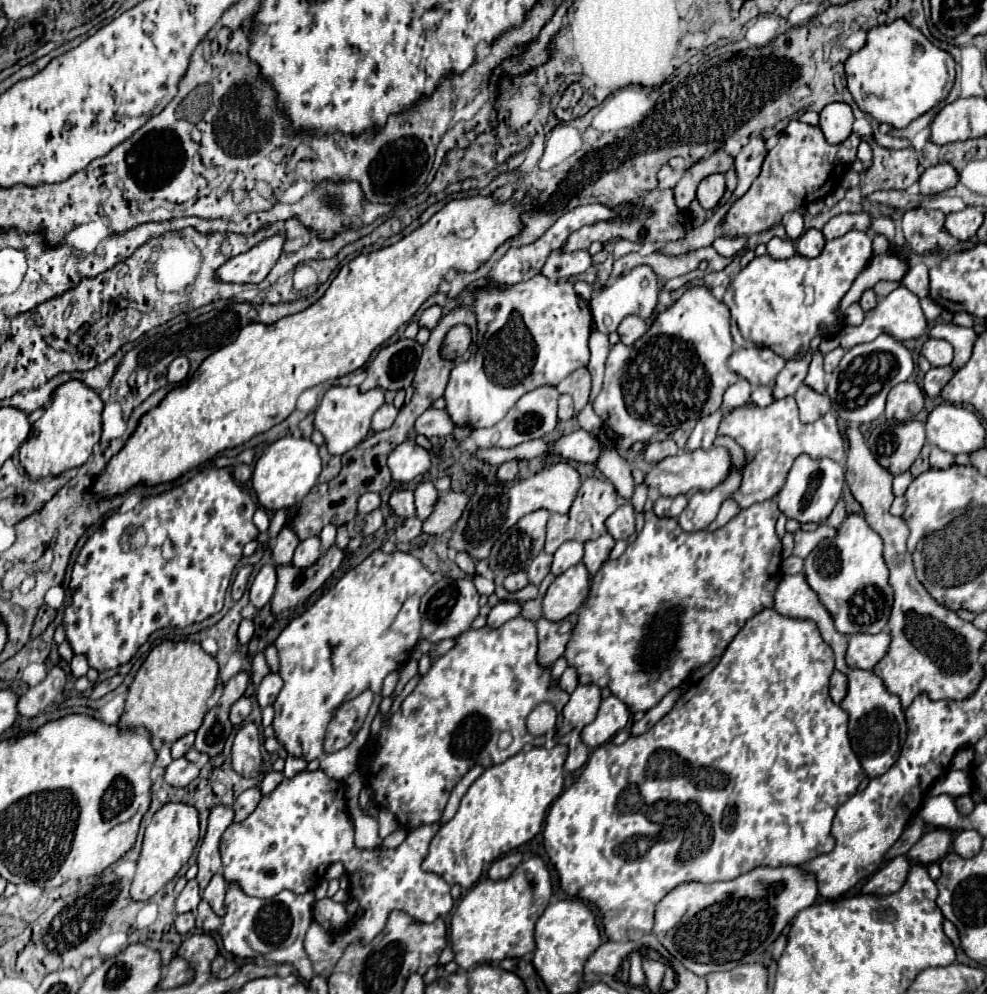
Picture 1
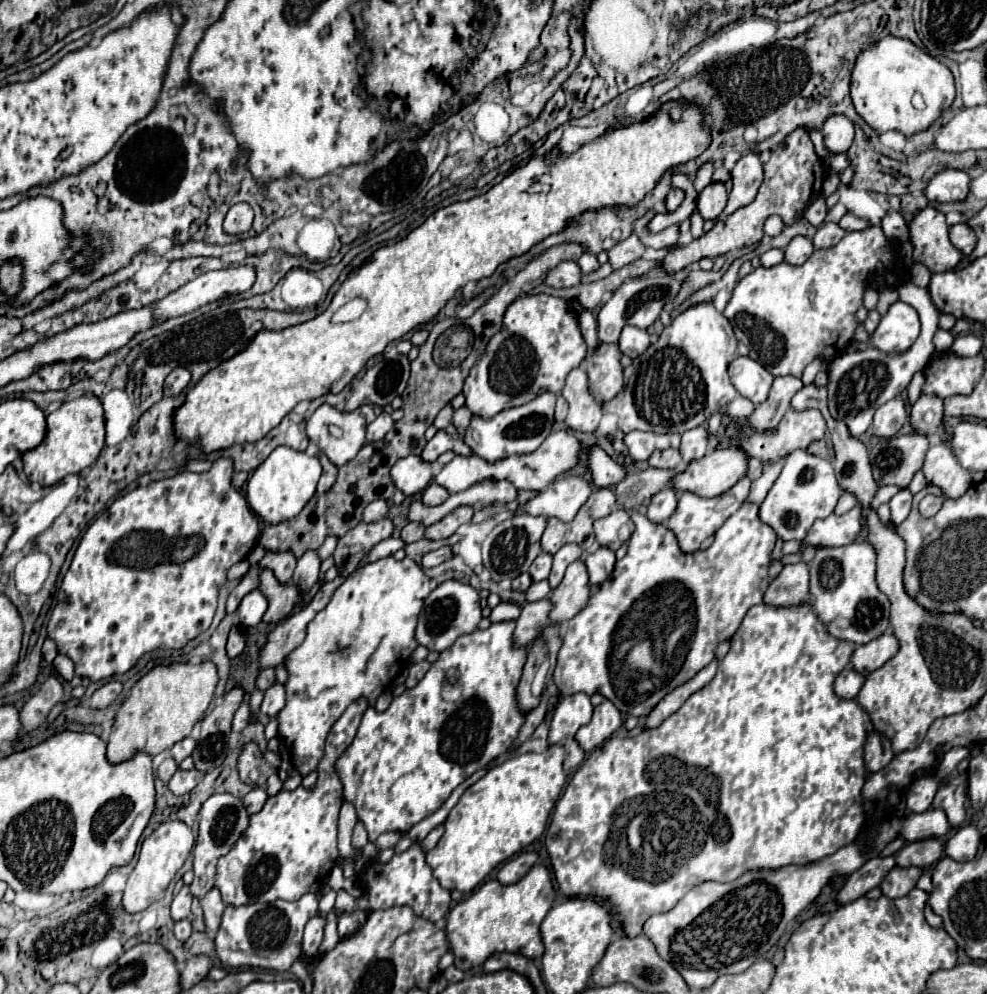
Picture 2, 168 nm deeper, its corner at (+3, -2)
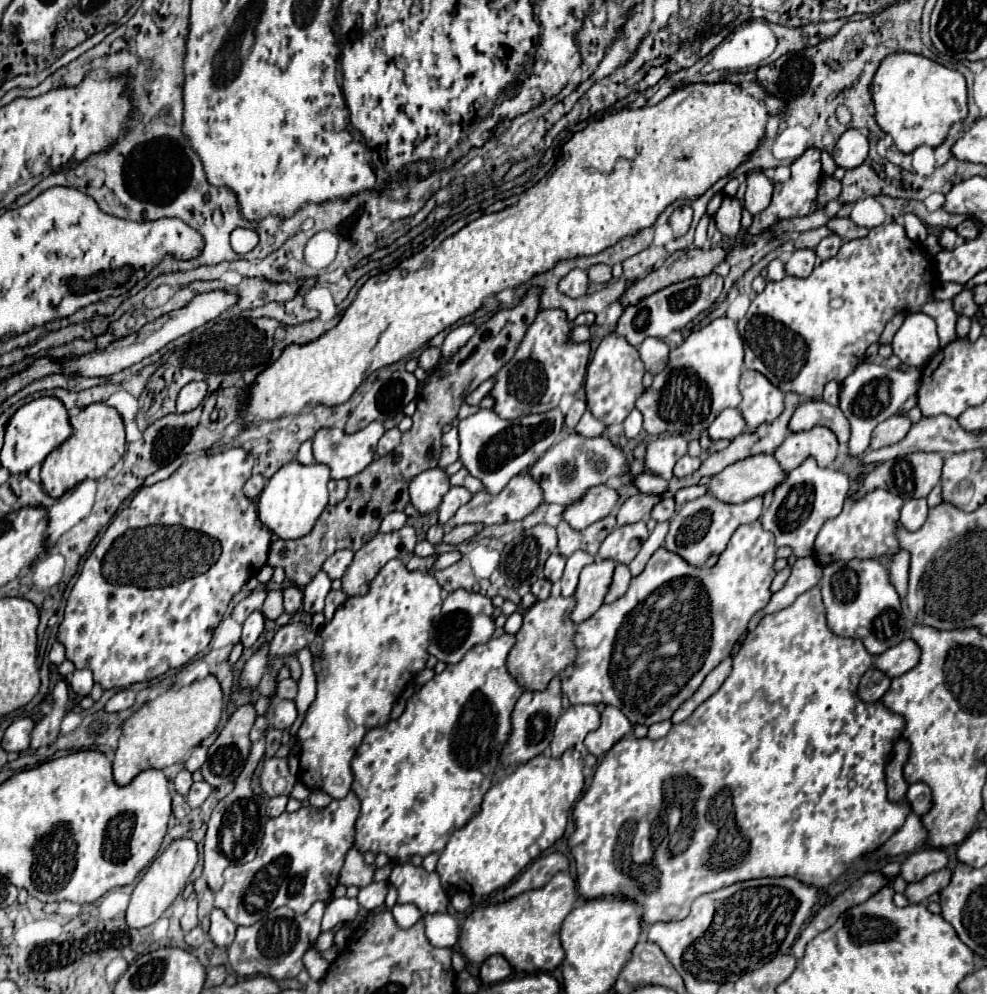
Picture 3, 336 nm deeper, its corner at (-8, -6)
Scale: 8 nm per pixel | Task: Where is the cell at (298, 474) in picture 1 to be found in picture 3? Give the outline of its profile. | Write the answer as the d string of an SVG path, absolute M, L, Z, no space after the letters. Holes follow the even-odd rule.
M290 461L280 467L266 483L264 491L258 497L258 517L260 521L282 539L298 539L310 533L322 509L328 503L328 485L330 471L328 465L312 463L302 465L298 461Z

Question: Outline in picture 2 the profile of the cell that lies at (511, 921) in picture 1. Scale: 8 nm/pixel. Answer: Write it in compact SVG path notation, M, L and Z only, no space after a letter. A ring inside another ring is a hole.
M533 865L531 871L517 883L513 885L501 885L499 881L487 881L483 883L477 891L473 891L469 897L459 901L447 915L447 939L451 945L451 953L455 955L455 967L461 971L469 971L471 967L479 967L485 963L485 959L493 953L507 951L507 953L519 953L529 959L537 959L543 955L545 947L541 941L541 931L539 925L553 907L555 901L555 889L549 877L547 867L543 865Z

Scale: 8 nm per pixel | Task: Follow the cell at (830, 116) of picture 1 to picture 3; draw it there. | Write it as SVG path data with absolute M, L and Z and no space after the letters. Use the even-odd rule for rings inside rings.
M848 129L840 135L840 139L832 151L832 157L834 157L836 165L840 165L844 169L858 167L868 157L868 139L858 129Z

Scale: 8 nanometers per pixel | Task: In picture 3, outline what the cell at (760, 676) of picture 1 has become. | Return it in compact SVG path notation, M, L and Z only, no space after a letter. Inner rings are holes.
M814 587L802 593L790 607L772 615L764 615L758 627L746 635L740 653L734 657L734 667L726 683L710 699L700 703L686 721L672 725L670 733L656 741L648 737L644 739L624 737L602 757L590 787L580 797L572 813L576 829L568 837L568 847L576 863L578 893L586 899L614 895L614 897L636 901L644 909L646 923L652 925L660 921L668 923L668 921L684 919L690 913L690 905L696 897L734 885L738 881L792 875L802 883L828 887L848 869L856 869L856 871L868 869L870 863L864 861L864 855L880 847L892 833L896 833L904 825L904 819L910 813L908 801L890 803L886 799L886 781L884 781L886 755L892 751L894 743L902 735L904 719L888 711L880 701L864 703L856 695L858 681L870 667L872 667L872 655L868 655L860 639L844 639L834 635L828 629L820 587Z

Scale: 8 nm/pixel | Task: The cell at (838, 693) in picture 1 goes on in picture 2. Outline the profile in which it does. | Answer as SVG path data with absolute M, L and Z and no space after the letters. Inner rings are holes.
M847 667L835 679L835 693L841 699L855 699L859 689L863 687L863 683L865 683L865 677L861 673L857 673L853 667Z

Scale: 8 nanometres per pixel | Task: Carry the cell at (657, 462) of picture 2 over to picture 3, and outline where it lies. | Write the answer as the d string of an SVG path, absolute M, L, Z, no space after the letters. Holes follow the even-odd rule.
M684 455L676 465L674 465L674 475L676 477L686 477L690 473L694 473L698 467L700 467L700 459L698 457L690 457L690 455Z

